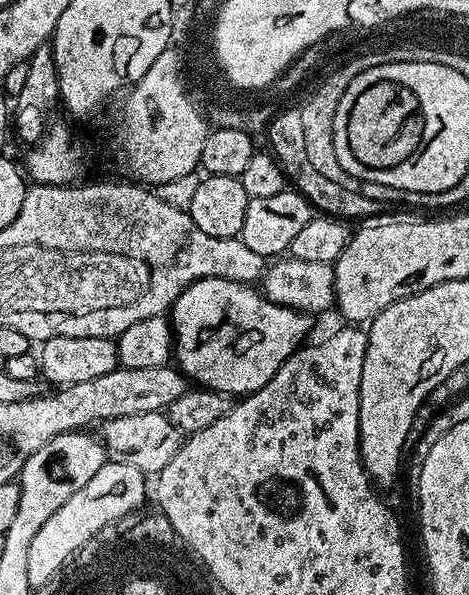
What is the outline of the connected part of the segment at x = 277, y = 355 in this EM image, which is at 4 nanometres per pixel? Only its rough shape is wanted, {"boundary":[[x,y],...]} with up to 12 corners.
{"boundary":[[202,278],[170,309],[189,381],[243,398],[312,324],[255,287]]}

